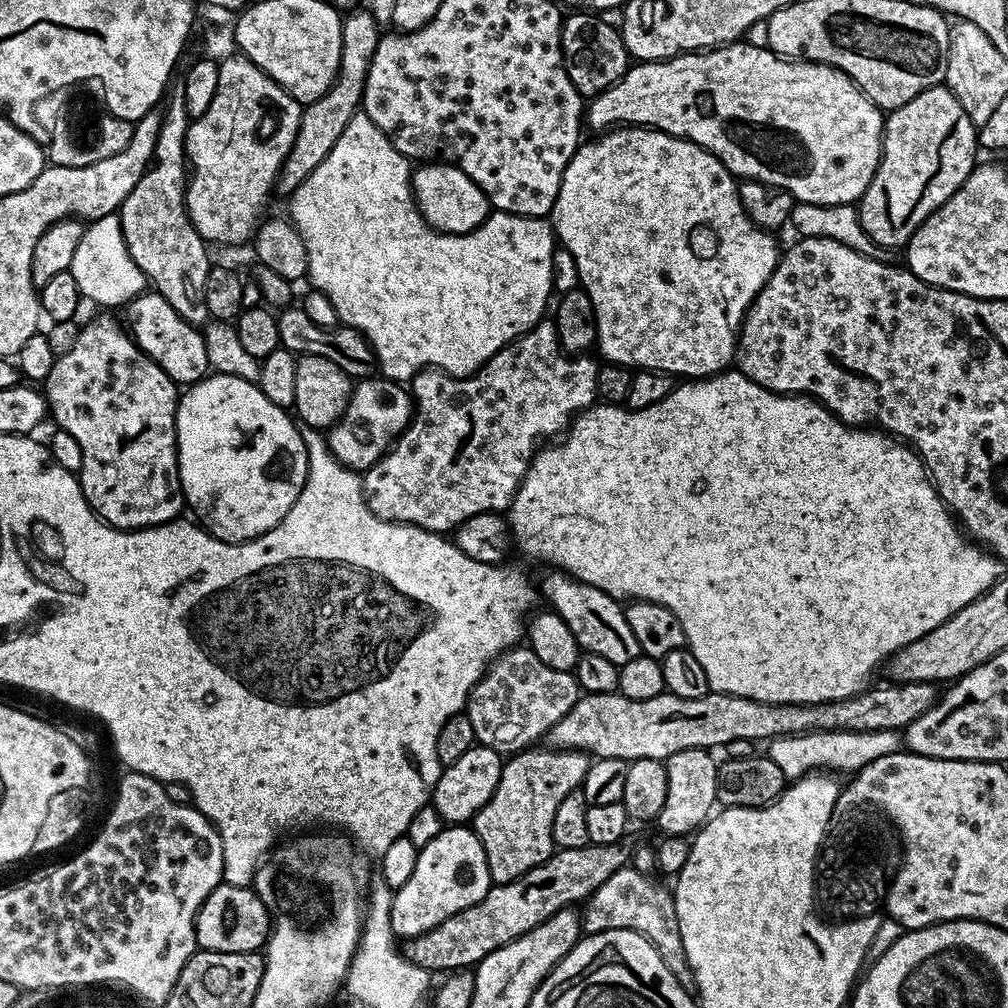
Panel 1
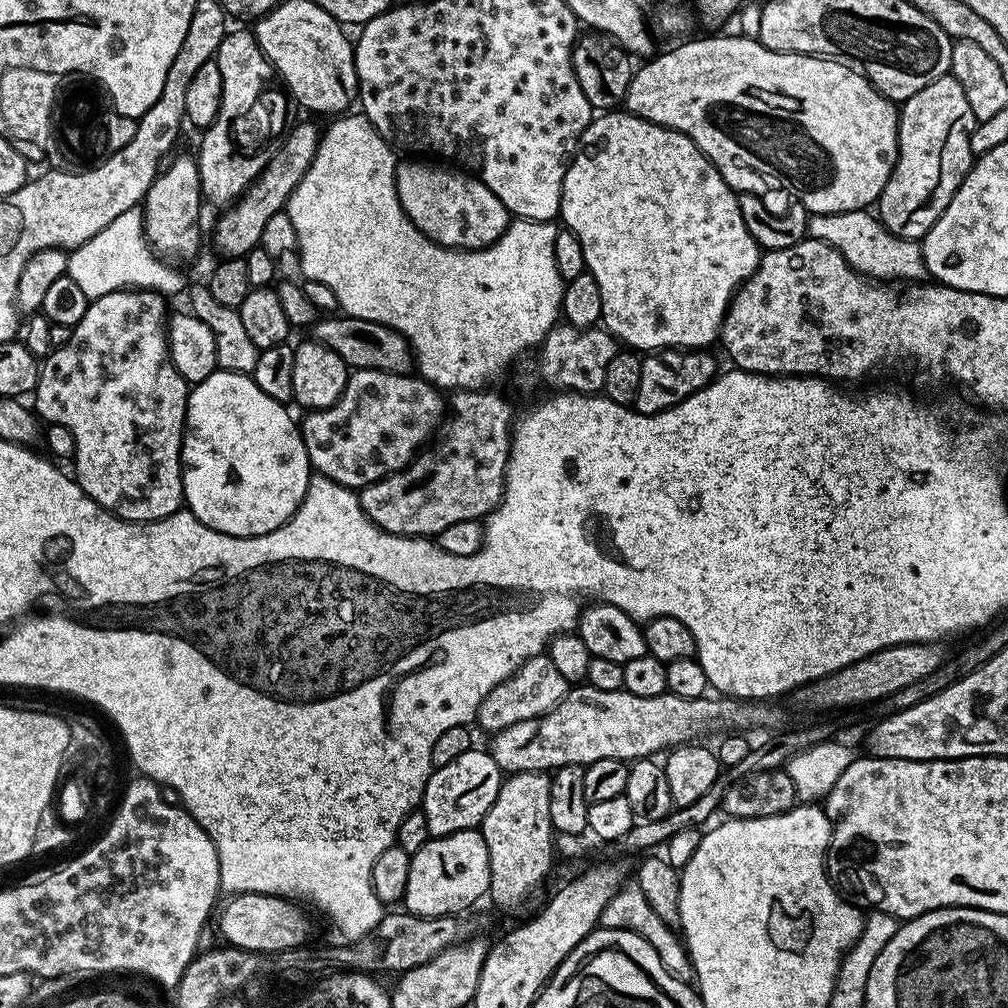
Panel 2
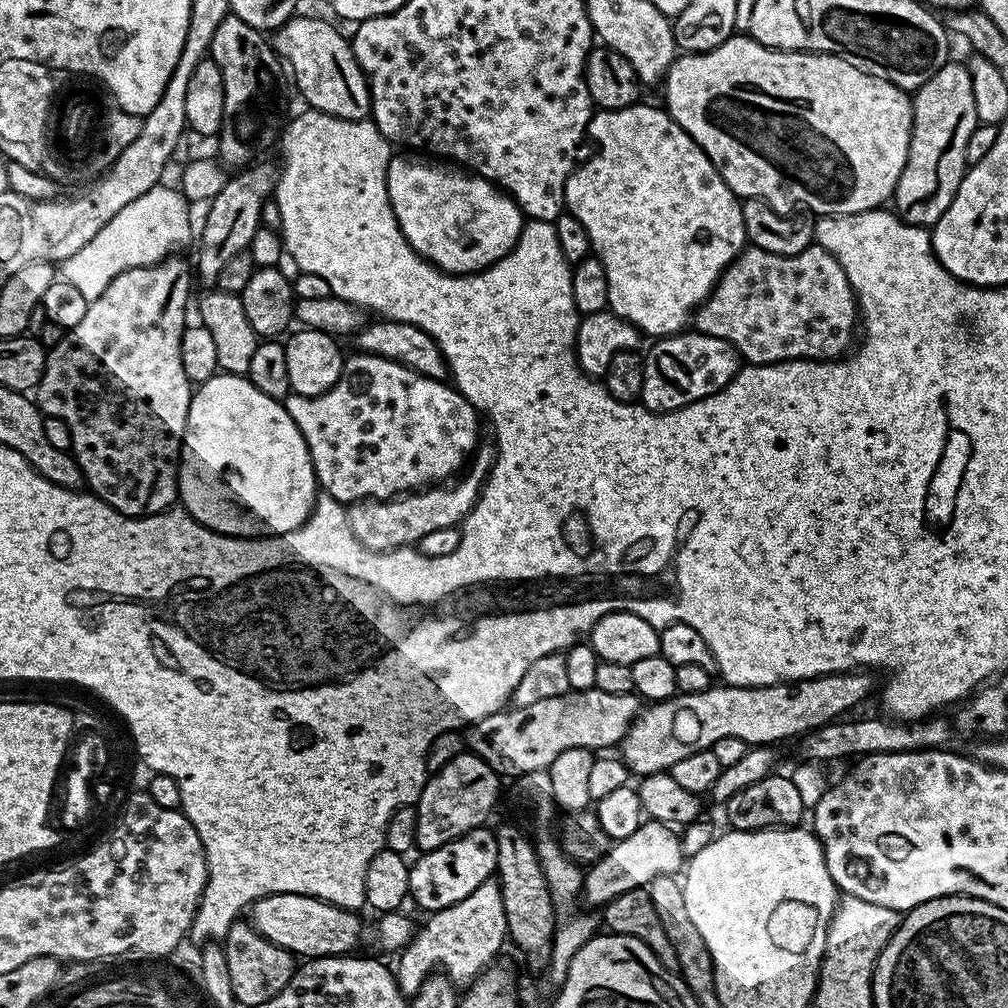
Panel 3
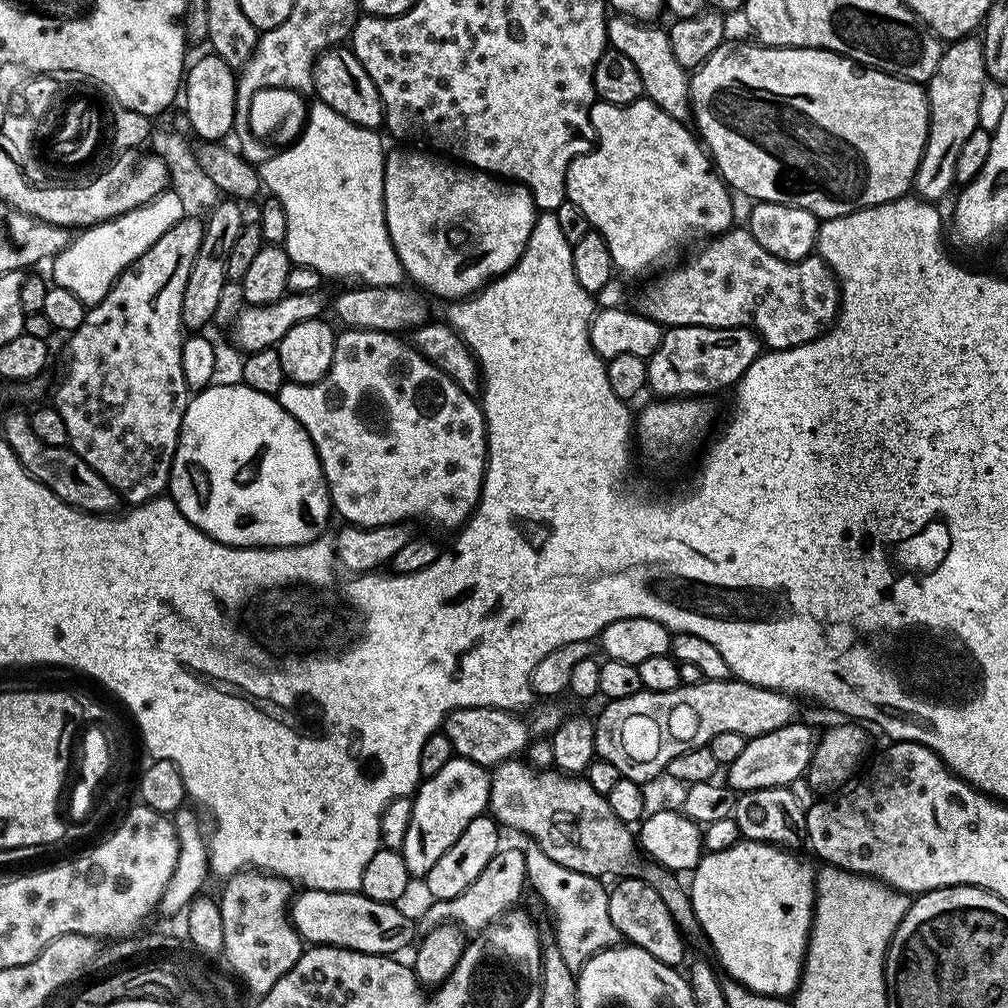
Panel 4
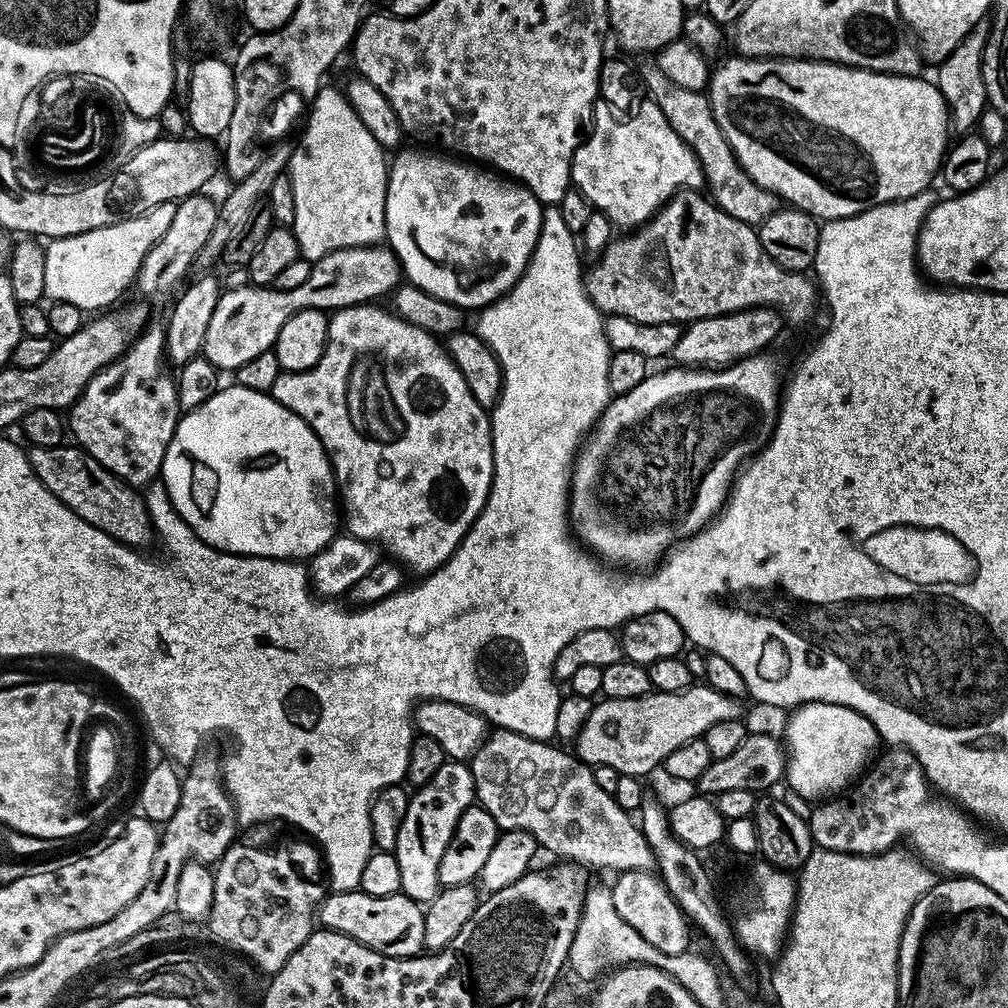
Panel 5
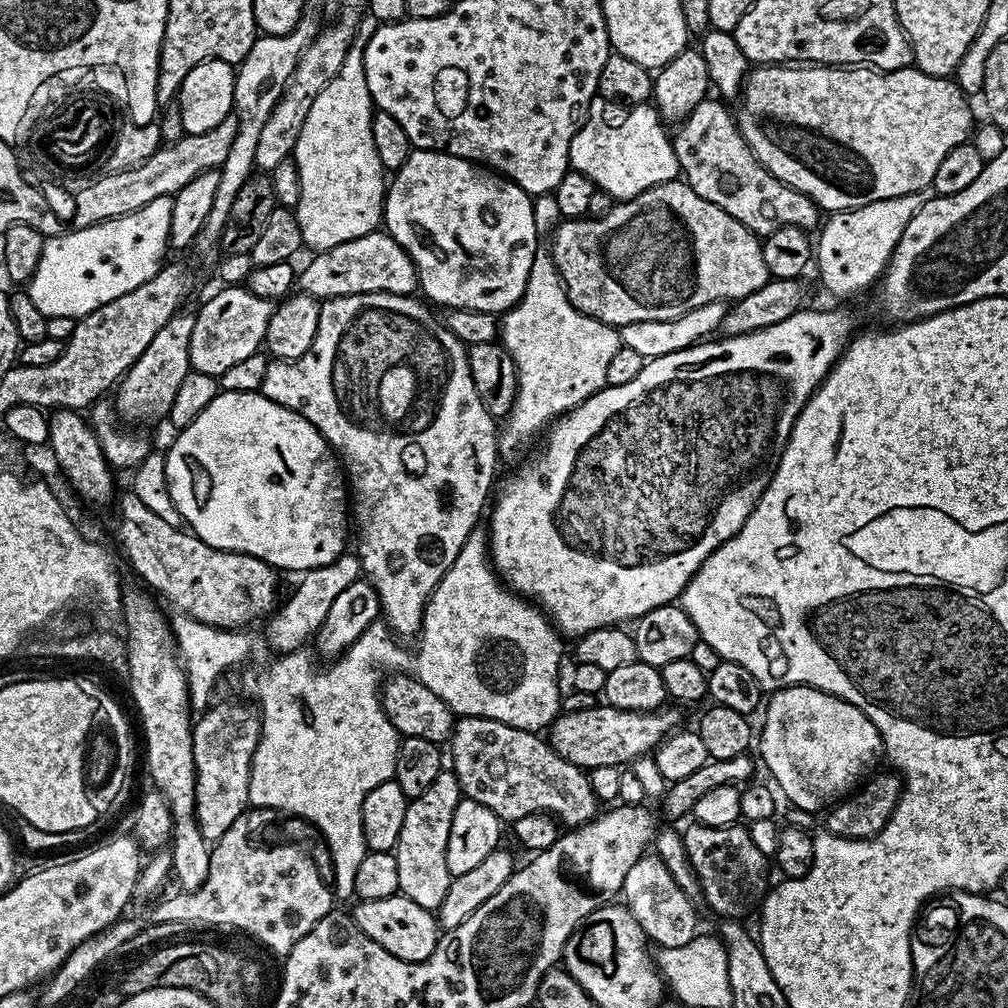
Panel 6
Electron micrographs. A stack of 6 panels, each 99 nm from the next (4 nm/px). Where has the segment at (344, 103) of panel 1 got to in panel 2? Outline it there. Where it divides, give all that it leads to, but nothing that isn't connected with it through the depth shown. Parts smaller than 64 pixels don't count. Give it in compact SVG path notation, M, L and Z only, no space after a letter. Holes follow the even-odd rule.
M308 120L301 124L293 123L256 181L243 192L235 204L221 211L224 213L216 224L216 244L224 251L225 257L244 258L252 248L259 245L266 222L274 218L274 214L285 211L292 192L310 168L310 162L314 160L314 154L320 145L321 135L321 125L311 124Z

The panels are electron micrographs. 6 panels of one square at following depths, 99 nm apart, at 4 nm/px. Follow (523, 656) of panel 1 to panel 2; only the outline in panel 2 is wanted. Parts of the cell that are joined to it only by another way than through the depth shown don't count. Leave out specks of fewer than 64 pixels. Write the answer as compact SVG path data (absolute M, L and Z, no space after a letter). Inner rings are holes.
M547 654L530 658L510 678L498 682L486 698L482 698L480 708L476 712L475 723L481 724L488 734L495 734L506 730L506 726L514 726L516 722L526 722L530 718L538 718L558 706L562 698L566 698L569 682L562 678L562 673L550 662Z

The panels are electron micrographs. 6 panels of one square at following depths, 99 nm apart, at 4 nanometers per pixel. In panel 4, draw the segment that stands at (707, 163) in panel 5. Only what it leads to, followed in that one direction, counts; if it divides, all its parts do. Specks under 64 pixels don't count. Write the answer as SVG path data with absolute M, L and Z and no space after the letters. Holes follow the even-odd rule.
M612 14L608 18L608 44L616 48L638 69L642 77L644 96L653 100L670 118L681 122L687 121L690 116L690 97L688 86L690 83L689 73L674 58L674 50L670 50L670 38L667 31L652 22L633 20L623 14Z

